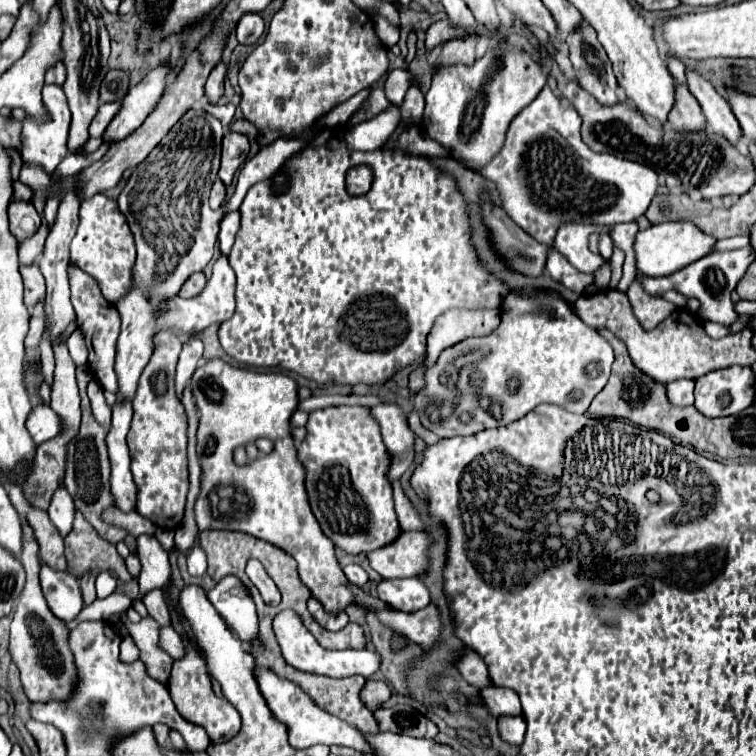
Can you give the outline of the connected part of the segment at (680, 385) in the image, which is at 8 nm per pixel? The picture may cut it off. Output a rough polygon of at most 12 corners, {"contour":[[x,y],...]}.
{"contour":[[693,381],[667,383],[667,399],[675,407],[693,405]]}

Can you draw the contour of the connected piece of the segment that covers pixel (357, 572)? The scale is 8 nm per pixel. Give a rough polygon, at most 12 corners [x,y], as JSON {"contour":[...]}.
{"contour":[[347,565],[345,575],[351,583],[363,585],[369,577],[359,565]]}

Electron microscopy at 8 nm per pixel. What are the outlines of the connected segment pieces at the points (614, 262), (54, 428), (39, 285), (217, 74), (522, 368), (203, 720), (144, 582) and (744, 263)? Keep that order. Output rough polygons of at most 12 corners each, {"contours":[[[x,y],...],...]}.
{"contours":[[[614,247],[610,259],[612,276],[609,287],[615,289],[622,277],[625,253]],[[35,405],[27,431],[35,445],[59,433],[59,417]],[[37,265],[21,267],[23,303],[31,311],[45,299],[45,281]],[[219,63],[205,85],[205,97],[213,103],[223,95],[225,65]],[[509,291],[413,403],[439,437],[539,403],[585,413],[611,345],[555,291]],[[187,633],[169,693],[213,743],[233,739],[237,709],[215,697],[205,659]],[[153,535],[137,537],[139,595],[171,583],[167,553]],[[755,251],[709,253],[671,273],[635,275],[649,295],[701,301],[699,315],[733,325],[731,291]]]}

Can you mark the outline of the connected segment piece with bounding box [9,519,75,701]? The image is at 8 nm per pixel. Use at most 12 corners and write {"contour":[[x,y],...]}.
{"contour":[[23,519],[27,573],[9,655],[29,701],[69,695],[65,623],[39,585],[39,545]]}

